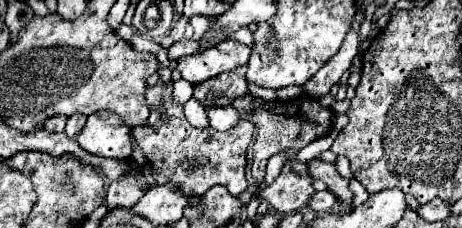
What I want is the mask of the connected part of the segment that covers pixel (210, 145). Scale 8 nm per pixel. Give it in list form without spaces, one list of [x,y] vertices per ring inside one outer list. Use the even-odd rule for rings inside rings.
[[[159,81],[153,87],[147,87],[145,93],[147,105],[151,109],[165,107],[167,121],[161,117],[153,125],[139,125],[133,129],[133,137],[137,145],[141,147],[153,177],[155,185],[165,185],[167,181],[175,183],[181,195],[193,195],[201,197],[207,189],[213,185],[225,185],[229,193],[241,193],[247,189],[247,179],[245,179],[245,155],[247,155],[247,145],[253,135],[253,125],[249,121],[239,121],[233,129],[229,131],[213,131],[213,129],[195,129],[183,113],[183,105],[173,101],[173,83],[163,83]],[[193,167],[203,167],[203,171],[195,171],[197,179],[193,179],[193,173],[189,173]]]

